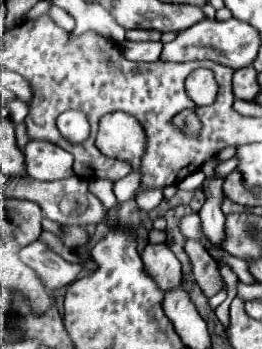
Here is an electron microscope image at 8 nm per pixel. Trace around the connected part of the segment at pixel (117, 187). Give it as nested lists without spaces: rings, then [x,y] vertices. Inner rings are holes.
[[[134,168],[134,172],[130,172],[130,176],[124,176],[122,180],[118,180],[114,184],[114,194],[116,194],[118,202],[126,202],[126,200],[134,198],[134,194],[140,190],[140,180],[142,180],[142,174],[138,168]]]

